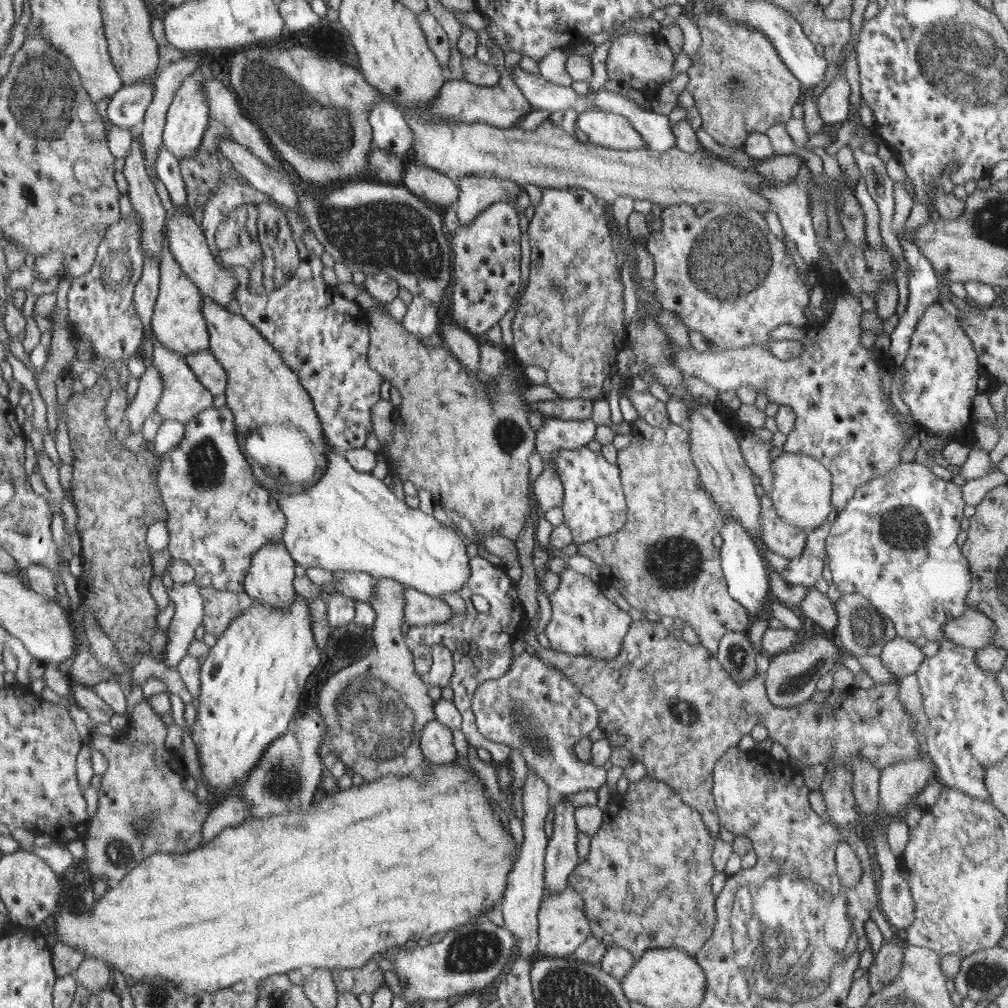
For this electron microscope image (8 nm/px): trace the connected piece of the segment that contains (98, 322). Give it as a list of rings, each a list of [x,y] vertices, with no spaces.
[[[133,210],[129,217],[121,218],[120,222],[115,222],[114,225],[107,228],[107,234],[99,244],[95,265],[86,275],[74,277],[68,292],[67,317],[69,322],[76,328],[80,336],[83,336],[84,340],[92,343],[92,349],[96,351],[96,354],[111,361],[118,361],[139,352],[144,342],[143,338],[147,338],[133,302],[133,293],[138,280],[142,277],[145,257],[141,249],[140,223],[139,214]]]

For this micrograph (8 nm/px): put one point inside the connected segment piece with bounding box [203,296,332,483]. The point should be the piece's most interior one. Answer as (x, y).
(276, 420)

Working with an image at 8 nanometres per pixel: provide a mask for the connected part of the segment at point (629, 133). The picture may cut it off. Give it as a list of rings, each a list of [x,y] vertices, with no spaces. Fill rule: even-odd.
[[[596,107],[578,114],[575,124],[588,136],[590,143],[600,148],[607,147],[614,152],[647,148],[643,136],[621,114]]]

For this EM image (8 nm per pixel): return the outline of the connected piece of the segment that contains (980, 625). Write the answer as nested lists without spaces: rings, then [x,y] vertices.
[[[970,608],[943,626],[945,637],[957,645],[975,650],[991,644],[996,629],[993,620],[986,613]]]

